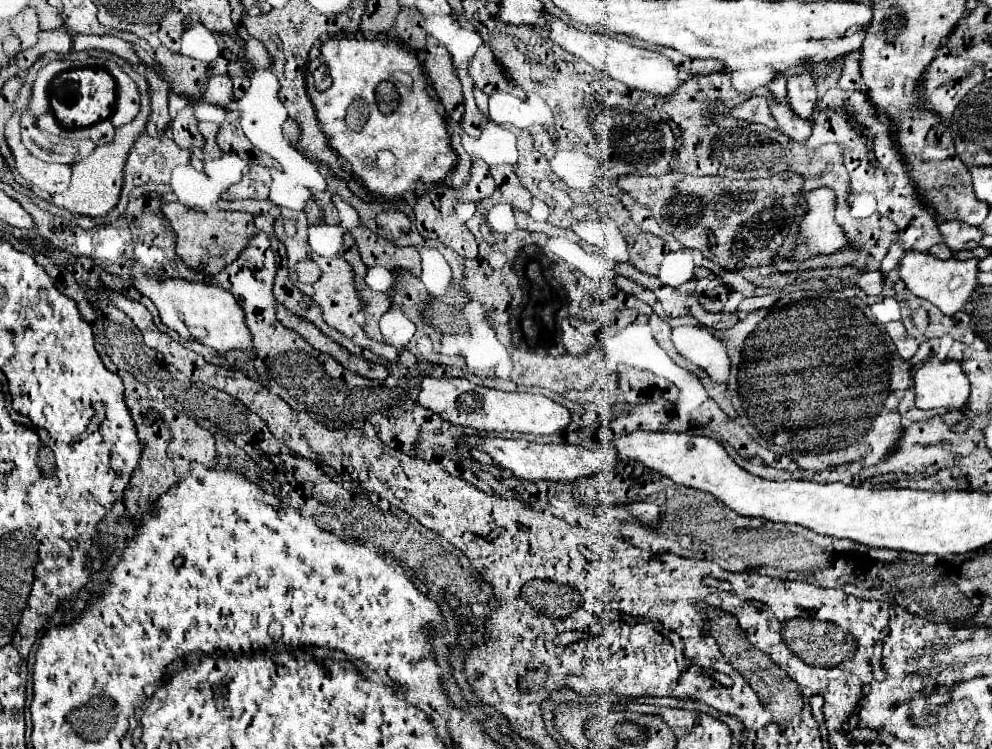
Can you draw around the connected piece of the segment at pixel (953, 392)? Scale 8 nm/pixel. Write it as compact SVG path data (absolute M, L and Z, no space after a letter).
M936 355L928 357L914 375L916 407L920 409L960 409L970 395L970 381L962 369L960 361L940 361Z

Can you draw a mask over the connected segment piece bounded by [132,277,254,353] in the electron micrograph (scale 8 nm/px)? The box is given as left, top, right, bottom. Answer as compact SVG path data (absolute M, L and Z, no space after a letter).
M136 277L132 279L132 285L156 305L162 323L178 331L184 339L194 339L218 353L254 351L254 345L250 345L250 329L246 329L244 309L230 291L182 279L158 281L154 277Z

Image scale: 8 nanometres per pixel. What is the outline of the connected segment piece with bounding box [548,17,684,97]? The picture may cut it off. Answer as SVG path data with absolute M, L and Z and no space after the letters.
M550 17L548 25L550 25L550 39L556 45L560 45L568 53L584 59L592 67L608 73L612 79L624 83L628 89L642 91L642 93L652 95L652 97L670 97L678 87L684 85L684 81L678 77L678 71L676 71L674 63L668 57L660 55L658 51L636 47L636 45L630 45L622 39L610 39L608 35L602 35L602 33L578 31L570 25L564 25L556 17Z

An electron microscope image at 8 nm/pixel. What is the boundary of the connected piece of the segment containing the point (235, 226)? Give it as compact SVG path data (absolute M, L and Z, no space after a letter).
M164 203L162 213L168 217L172 229L178 235L176 253L188 267L200 269L208 275L216 275L228 263L236 261L242 249L248 245L250 237L254 237L254 217L250 213L240 211L196 211L182 203Z

